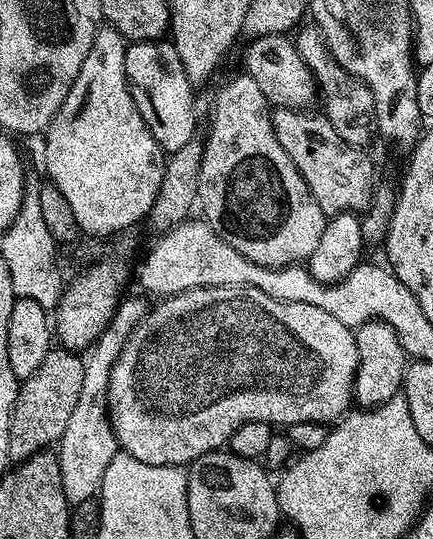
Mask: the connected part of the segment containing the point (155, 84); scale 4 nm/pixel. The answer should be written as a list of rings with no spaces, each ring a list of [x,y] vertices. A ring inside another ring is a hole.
[[[149,39],[139,43],[130,43],[126,48],[126,79],[130,83],[130,92],[136,101],[136,109],[140,109],[140,117],[144,117],[148,129],[156,137],[163,151],[173,153],[193,139],[196,134],[194,126],[198,123],[197,117],[194,116],[196,87],[190,83],[173,42]]]

